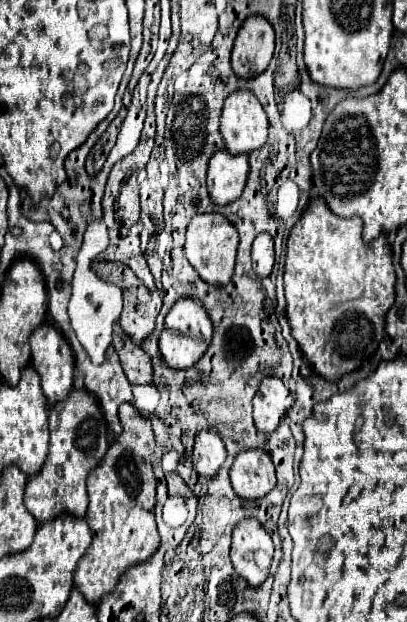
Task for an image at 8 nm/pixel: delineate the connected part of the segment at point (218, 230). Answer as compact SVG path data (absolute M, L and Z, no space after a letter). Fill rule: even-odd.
M199 214L187 226L185 258L195 268L195 272L211 286L227 286L233 276L235 256L237 256L239 236L231 222L219 214Z

